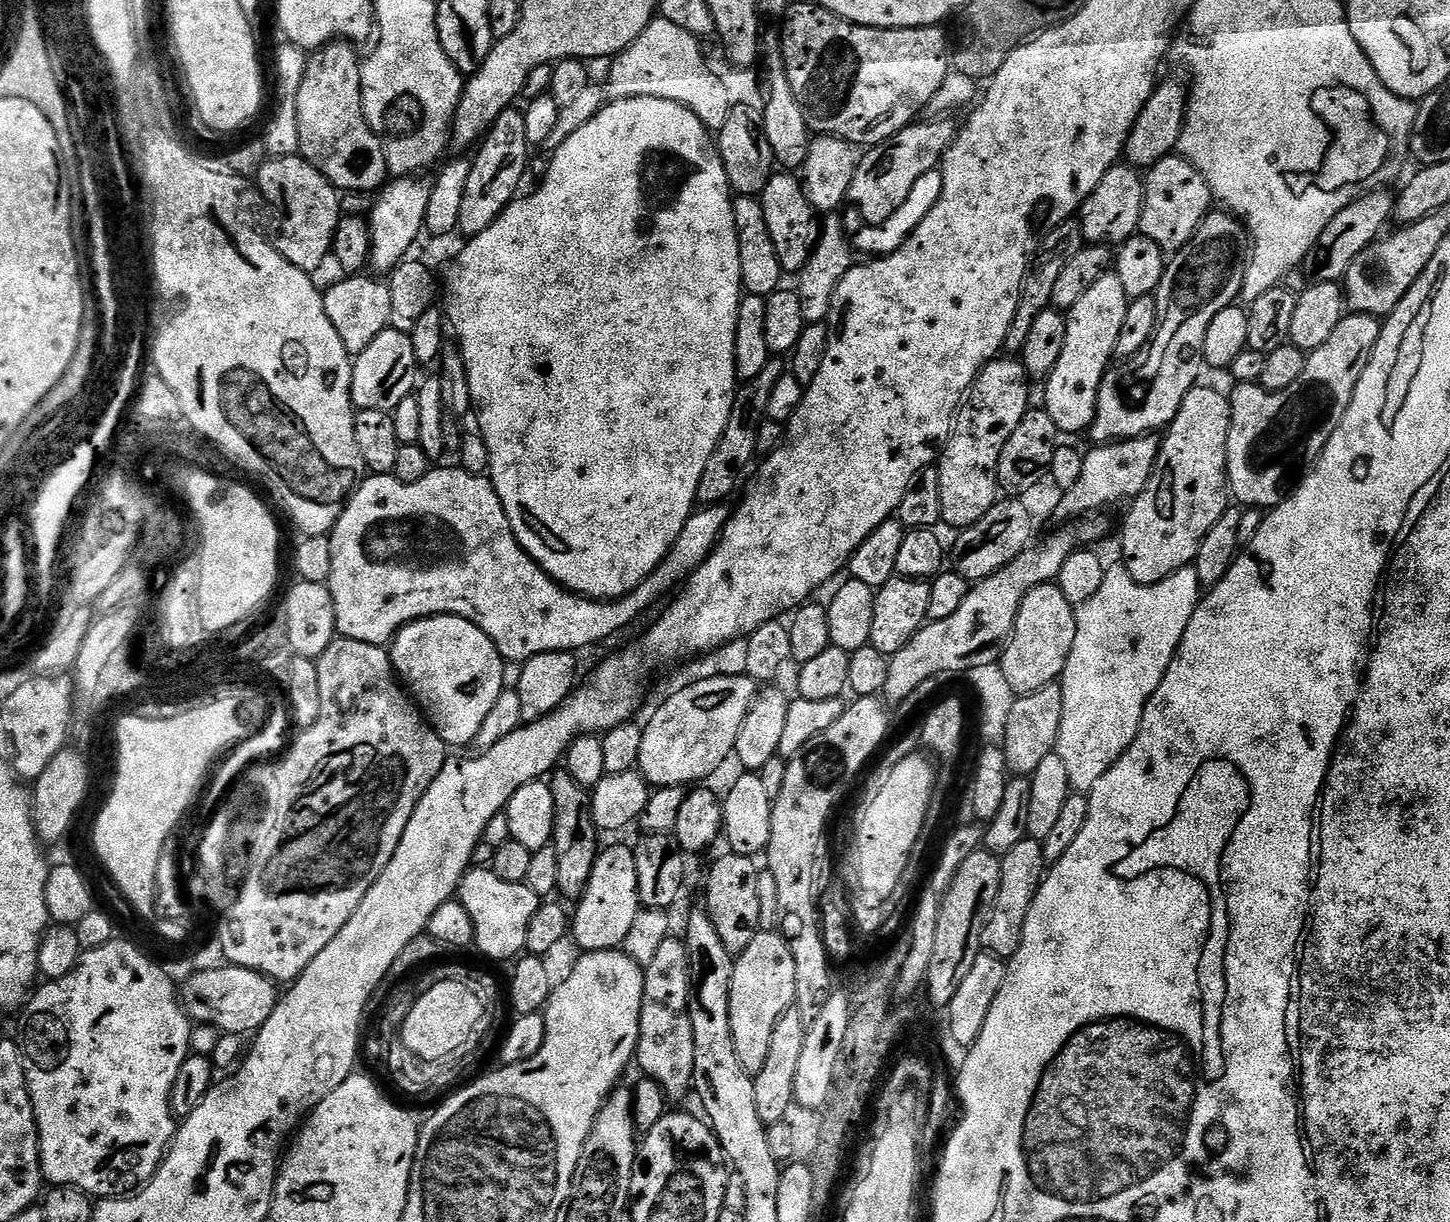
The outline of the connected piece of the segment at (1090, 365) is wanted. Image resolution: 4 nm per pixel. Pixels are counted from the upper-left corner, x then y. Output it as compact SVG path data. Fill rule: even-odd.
M1105 274L1082 294L1081 300L1068 309L1066 319L1068 333L1066 346L1058 358L1058 366L1048 375L1044 388L1043 411L1054 418L1057 433L1084 432L1092 426L1096 417L1096 399L1104 373L1109 371L1116 356L1118 334L1122 331L1122 321L1126 319L1128 295L1122 290L1115 274ZM1109 363L1109 364L1108 364Z

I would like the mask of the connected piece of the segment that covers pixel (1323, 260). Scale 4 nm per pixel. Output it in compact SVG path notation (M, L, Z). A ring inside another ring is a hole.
M1388 190L1367 192L1354 202L1350 202L1350 206L1346 206L1346 210L1339 212L1334 222L1330 222L1330 226L1322 230L1318 242L1304 260L1302 271L1305 281L1308 284L1343 281L1350 262L1354 262L1354 258L1358 258L1358 254L1362 254L1362 250L1366 250L1366 246L1373 244L1387 229L1384 227L1392 220L1393 203L1393 193L1388 193Z

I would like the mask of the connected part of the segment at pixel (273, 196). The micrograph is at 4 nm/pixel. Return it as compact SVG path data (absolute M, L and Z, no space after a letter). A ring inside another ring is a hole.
M297 154L294 156L277 156L268 158L261 166L260 171L254 177L255 183L260 183L260 192L268 199L276 220L280 223L280 233L274 237L274 243L278 254L286 258L294 266L298 266L303 272L316 274L316 271L324 264L324 259L330 256L335 242L336 228L340 224L342 211L340 211L341 193L315 168L310 161Z

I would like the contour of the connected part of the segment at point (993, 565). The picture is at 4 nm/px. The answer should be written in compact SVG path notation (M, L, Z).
M1019 498L997 499L996 505L978 523L959 533L956 545L950 551L951 571L958 573L969 582L990 578L1018 558L1033 543L1034 527L1029 512Z

